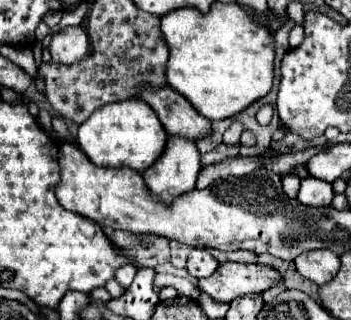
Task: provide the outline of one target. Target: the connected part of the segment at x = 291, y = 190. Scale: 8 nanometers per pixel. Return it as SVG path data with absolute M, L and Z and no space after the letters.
M285 175L283 177L283 189L285 189L287 197L297 197L299 185L301 185L301 179L297 175Z

